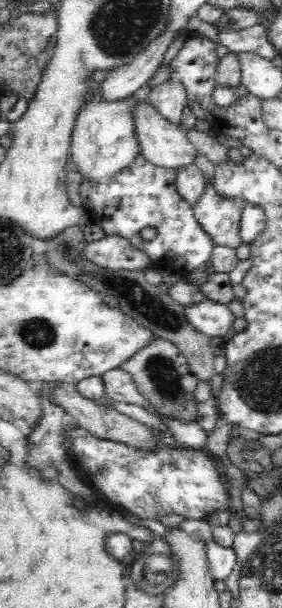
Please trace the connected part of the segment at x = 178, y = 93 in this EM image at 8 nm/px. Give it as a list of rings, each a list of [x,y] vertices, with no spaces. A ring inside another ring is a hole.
[[[163,82],[150,90],[148,102],[159,114],[175,125],[181,122],[181,113],[185,108],[186,91],[177,82]]]

